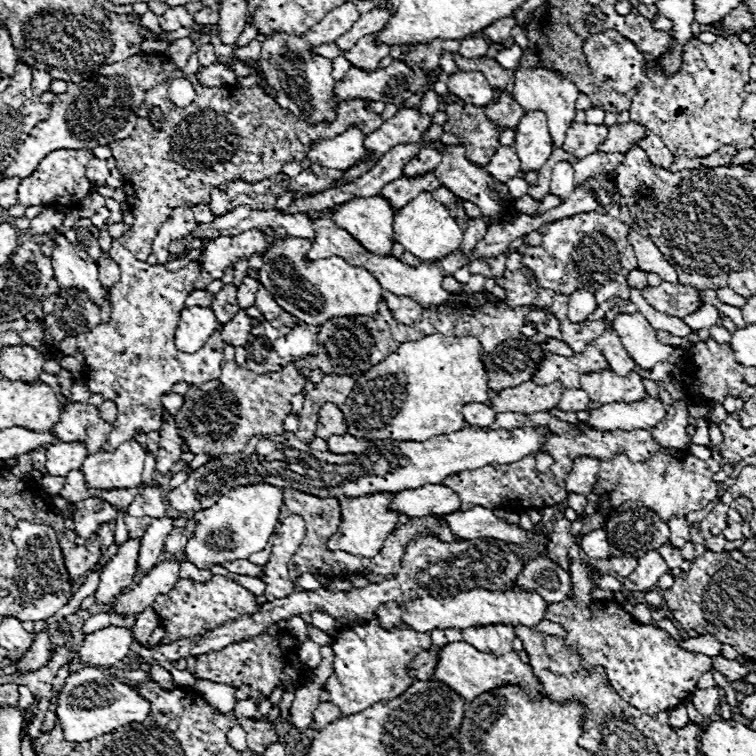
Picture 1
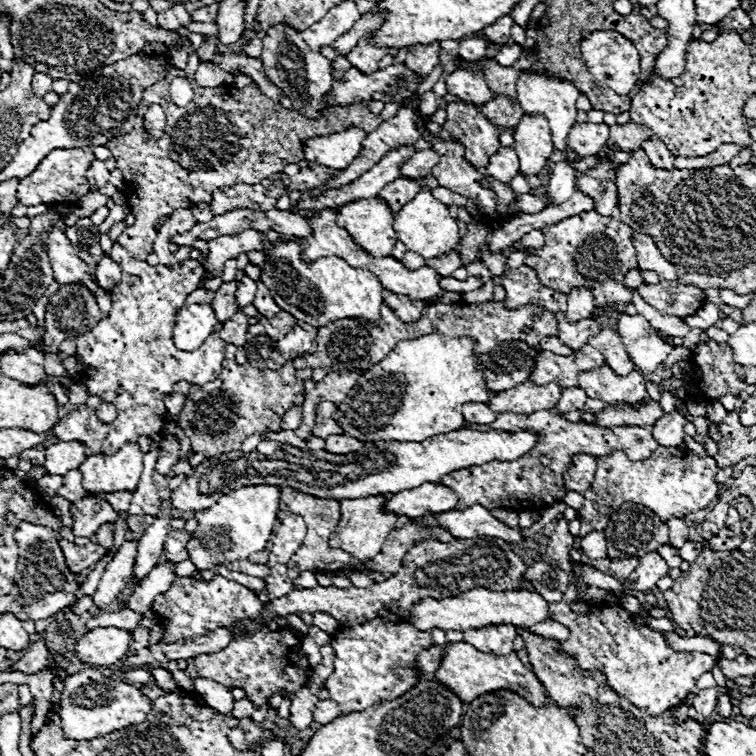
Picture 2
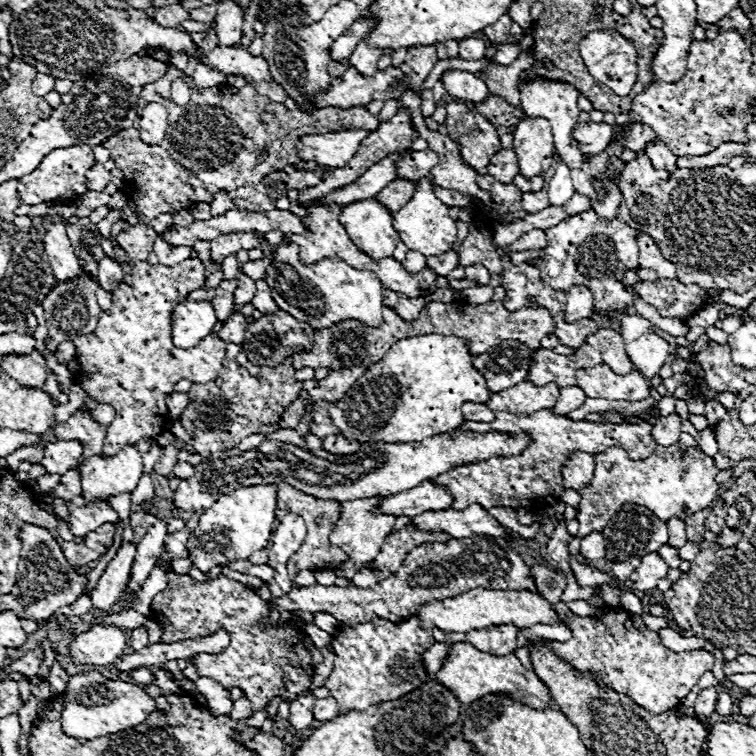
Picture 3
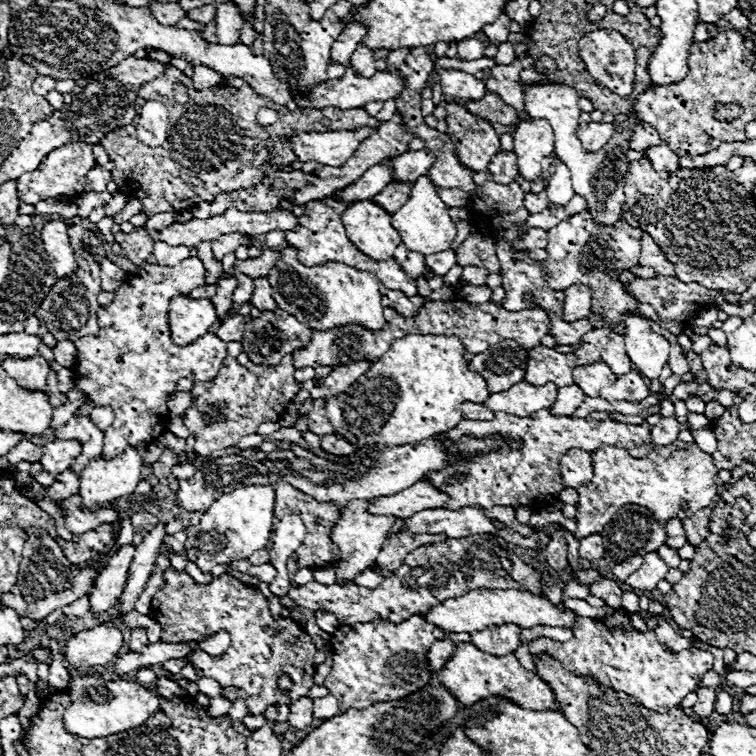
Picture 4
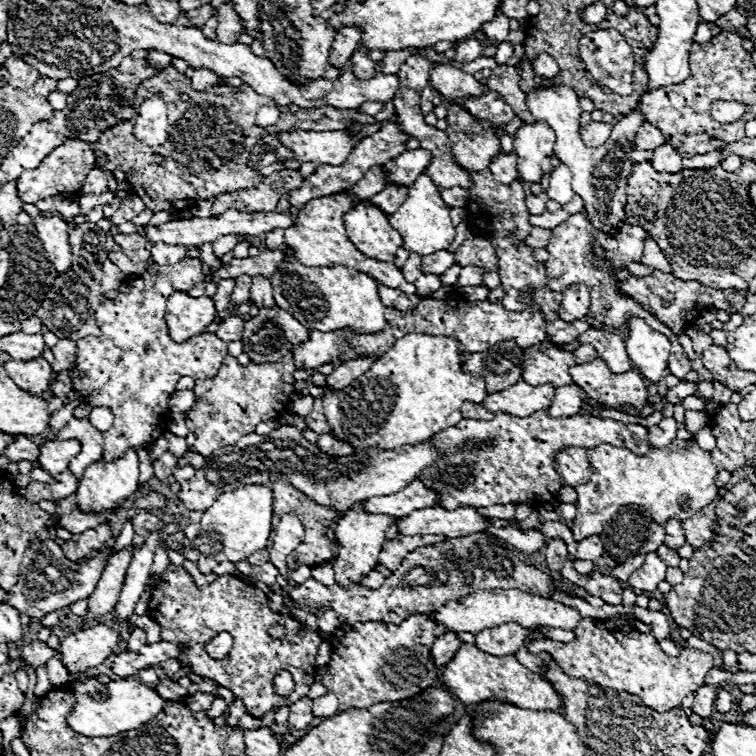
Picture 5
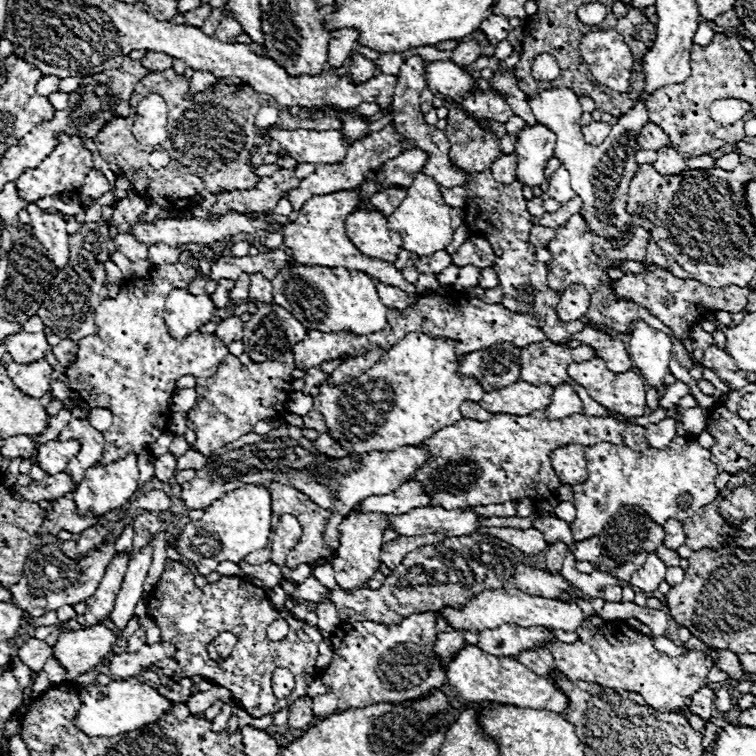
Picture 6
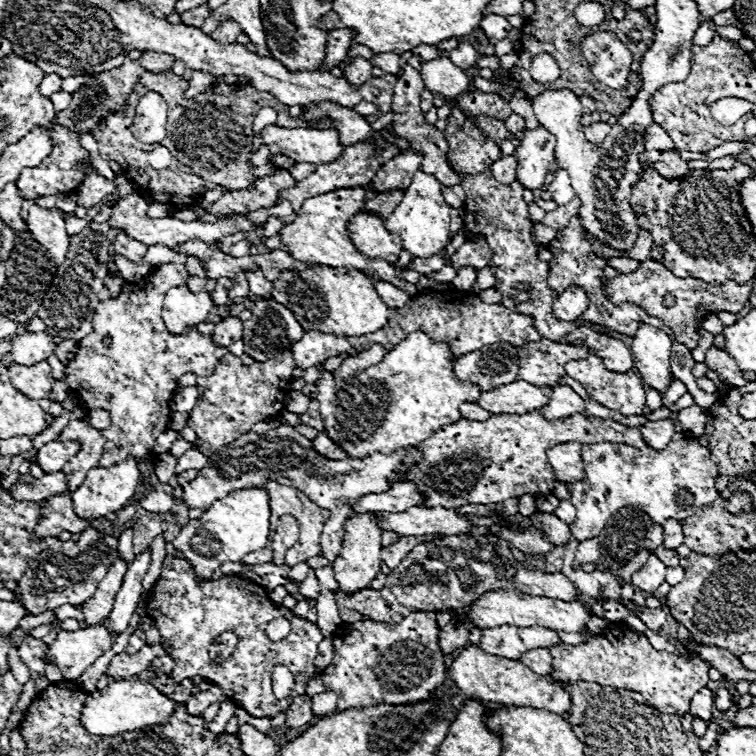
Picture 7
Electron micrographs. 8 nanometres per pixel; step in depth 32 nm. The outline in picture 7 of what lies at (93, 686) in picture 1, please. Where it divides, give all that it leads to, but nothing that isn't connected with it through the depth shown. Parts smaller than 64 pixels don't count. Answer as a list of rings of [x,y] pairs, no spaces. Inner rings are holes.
[[[138,678],[110,682],[106,688],[102,690],[94,688],[88,694],[90,696],[86,698],[86,704],[80,714],[80,724],[86,728],[88,734],[96,734],[96,736],[116,736],[122,732],[140,730],[144,726],[168,722],[168,716],[176,708],[174,700],[160,694],[150,682]]]

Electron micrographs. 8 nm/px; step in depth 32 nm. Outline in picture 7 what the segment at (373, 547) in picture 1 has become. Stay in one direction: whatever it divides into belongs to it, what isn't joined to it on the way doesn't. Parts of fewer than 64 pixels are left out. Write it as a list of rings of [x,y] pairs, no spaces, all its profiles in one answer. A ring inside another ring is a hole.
[[[354,514],[344,522],[344,540],[338,558],[334,560],[332,568],[336,572],[336,582],[344,594],[352,594],[356,590],[368,588],[374,576],[380,572],[382,560],[382,530],[378,526],[376,514]]]

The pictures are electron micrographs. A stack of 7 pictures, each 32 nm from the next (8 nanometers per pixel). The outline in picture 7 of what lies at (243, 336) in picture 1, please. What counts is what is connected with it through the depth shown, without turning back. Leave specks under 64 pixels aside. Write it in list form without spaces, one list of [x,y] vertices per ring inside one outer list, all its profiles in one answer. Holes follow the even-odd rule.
[[[238,316],[224,318],[222,322],[216,324],[212,338],[216,338],[216,342],[220,342],[220,346],[230,346],[232,342],[242,338],[242,320]]]

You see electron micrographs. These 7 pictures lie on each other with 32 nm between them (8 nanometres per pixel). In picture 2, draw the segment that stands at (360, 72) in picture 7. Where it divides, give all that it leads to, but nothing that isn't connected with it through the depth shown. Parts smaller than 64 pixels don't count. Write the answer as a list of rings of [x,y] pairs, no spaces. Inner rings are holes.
[[[362,38],[352,50],[350,54],[346,54],[346,58],[350,60],[350,64],[358,70],[362,70],[364,74],[372,74],[378,70],[378,62],[380,58],[384,58],[388,54],[386,46],[372,46],[370,38]]]

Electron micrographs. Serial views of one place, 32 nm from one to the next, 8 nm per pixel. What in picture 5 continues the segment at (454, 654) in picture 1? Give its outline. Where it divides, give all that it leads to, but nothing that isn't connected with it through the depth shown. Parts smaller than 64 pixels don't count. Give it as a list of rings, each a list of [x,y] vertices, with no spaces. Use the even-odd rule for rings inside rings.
[[[462,644],[456,656],[442,668],[442,682],[458,696],[460,702],[476,704],[484,698],[496,698],[502,702],[512,702],[520,708],[530,710],[560,710],[562,700],[552,688],[552,684],[538,674],[524,668],[514,656],[492,656],[478,650],[474,644]]]

